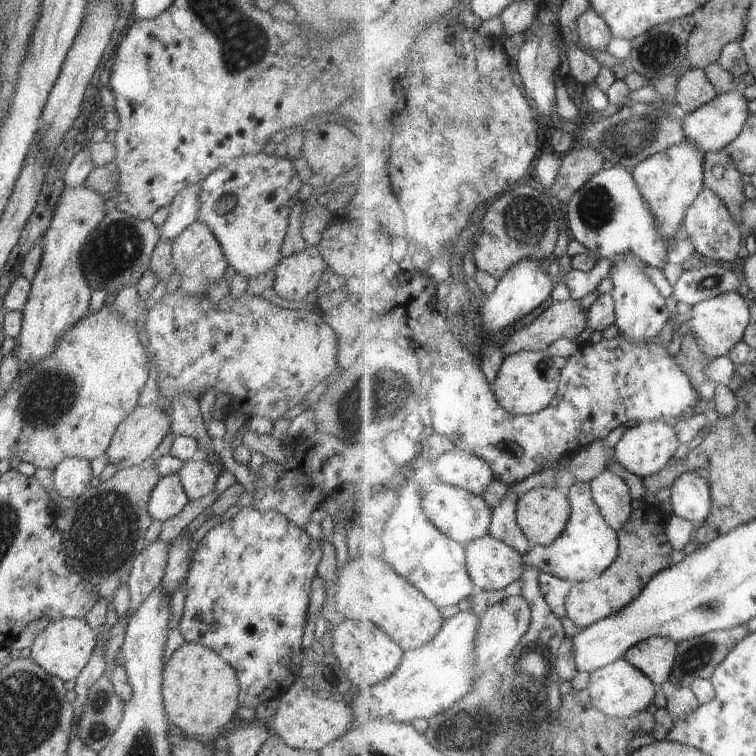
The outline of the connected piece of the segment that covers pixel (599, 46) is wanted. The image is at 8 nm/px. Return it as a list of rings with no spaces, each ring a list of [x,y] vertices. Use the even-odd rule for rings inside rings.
[[[594,7],[578,20],[581,42],[589,50],[606,52],[614,40],[612,27]]]

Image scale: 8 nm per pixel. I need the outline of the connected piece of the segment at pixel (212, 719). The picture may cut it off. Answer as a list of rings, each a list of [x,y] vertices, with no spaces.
[[[186,642],[175,650],[163,668],[162,692],[168,721],[179,726],[186,737],[214,740],[237,720],[240,689],[236,672],[221,656],[202,644]]]

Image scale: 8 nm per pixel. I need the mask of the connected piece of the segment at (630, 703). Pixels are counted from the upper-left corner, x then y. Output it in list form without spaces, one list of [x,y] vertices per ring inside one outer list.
[[[620,659],[590,674],[590,696],[596,708],[611,717],[624,720],[650,708],[658,696],[655,682],[628,659]]]

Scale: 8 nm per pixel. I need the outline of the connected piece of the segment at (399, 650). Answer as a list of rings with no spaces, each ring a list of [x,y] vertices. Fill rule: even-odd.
[[[340,619],[333,623],[327,642],[355,688],[373,687],[386,682],[397,674],[405,658],[402,646],[375,622]]]

